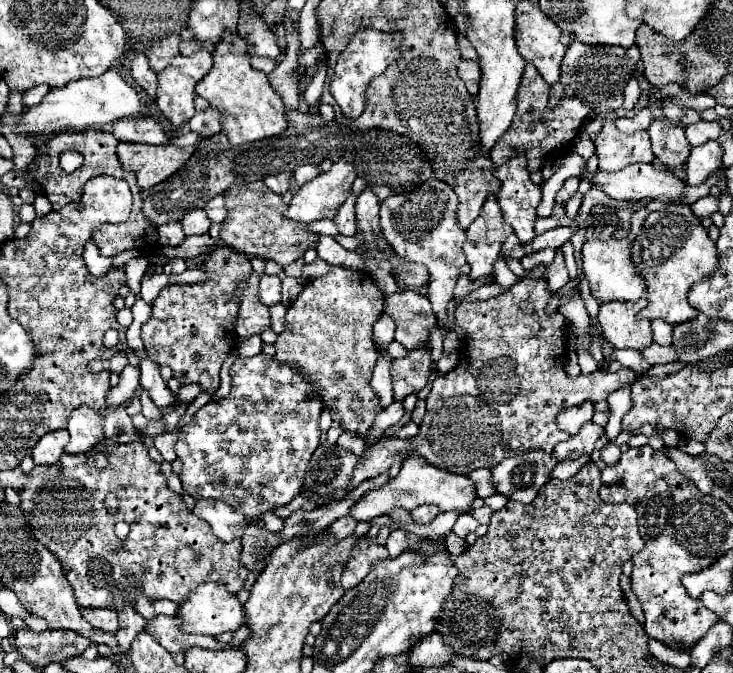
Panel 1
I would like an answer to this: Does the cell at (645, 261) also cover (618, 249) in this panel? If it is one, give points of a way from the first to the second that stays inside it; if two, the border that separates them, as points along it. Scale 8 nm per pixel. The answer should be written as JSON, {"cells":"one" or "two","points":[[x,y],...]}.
{"cells":"two","points":[[633,243],[633,261],[635,262],[636,268],[640,271],[640,274],[646,279],[647,288],[645,297]]}

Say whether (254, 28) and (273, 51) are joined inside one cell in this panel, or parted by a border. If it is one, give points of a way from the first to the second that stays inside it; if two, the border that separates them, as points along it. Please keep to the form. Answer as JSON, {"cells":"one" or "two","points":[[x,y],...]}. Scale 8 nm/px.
{"cells":"one","points":[[259,41]]}

